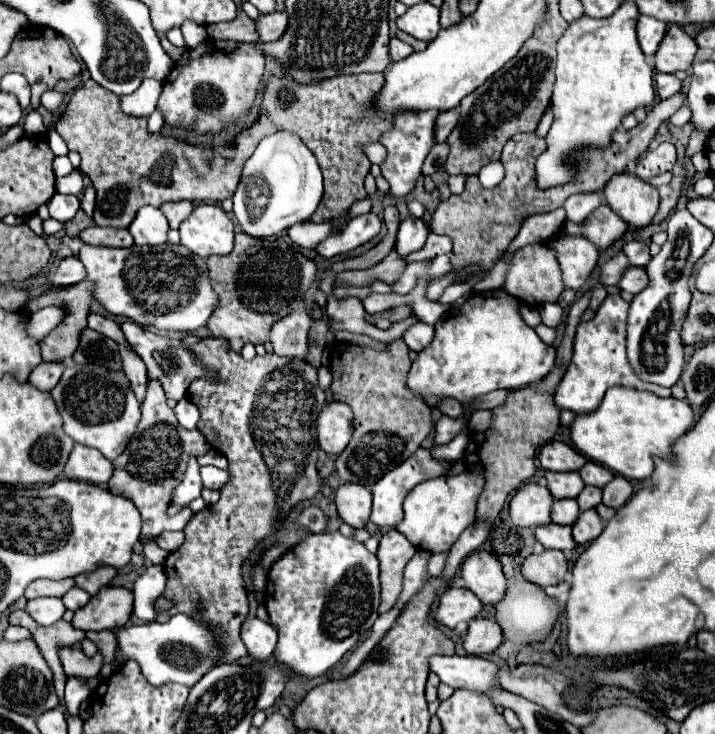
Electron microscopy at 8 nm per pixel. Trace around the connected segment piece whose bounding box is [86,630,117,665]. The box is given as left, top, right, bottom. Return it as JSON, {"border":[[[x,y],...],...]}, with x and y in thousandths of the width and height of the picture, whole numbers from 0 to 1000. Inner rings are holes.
{"border":[[[143,858],[143,861],[120,861],[120,869],[126,869],[134,877],[144,894],[144,905],[155,905],[161,892],[162,866],[157,858]]]}

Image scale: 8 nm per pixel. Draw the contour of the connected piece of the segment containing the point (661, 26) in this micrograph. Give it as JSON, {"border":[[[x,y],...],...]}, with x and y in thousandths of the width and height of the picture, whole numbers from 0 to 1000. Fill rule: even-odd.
{"border":[[[895,22],[892,27],[892,57],[898,63],[898,71],[912,79],[934,41],[934,33],[931,30],[920,30],[917,25],[912,22]]]}

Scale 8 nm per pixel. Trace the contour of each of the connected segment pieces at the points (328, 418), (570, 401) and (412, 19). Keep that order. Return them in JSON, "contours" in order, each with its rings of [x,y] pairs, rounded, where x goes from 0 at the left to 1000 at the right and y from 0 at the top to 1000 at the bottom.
{"contours":[[[[462,548],[450,556],[445,578],[445,605],[456,619],[476,619],[492,597],[495,564],[481,548]]],[[[850,401],[834,431],[825,439],[811,439],[803,460],[803,485],[800,493],[778,531],[778,553],[786,559],[800,559],[803,564],[822,564],[836,556],[845,537],[856,526],[881,526],[887,531],[906,531],[917,540],[937,540],[937,529],[906,523],[890,515],[890,507],[876,488],[876,431],[881,414],[870,409],[867,401]]],[[[593,3],[593,5],[573,8],[568,14],[568,19],[554,27],[554,33],[559,41],[571,44],[573,49],[604,57],[615,41],[613,22],[615,22],[615,14],[610,8],[604,8],[601,3]]]]}

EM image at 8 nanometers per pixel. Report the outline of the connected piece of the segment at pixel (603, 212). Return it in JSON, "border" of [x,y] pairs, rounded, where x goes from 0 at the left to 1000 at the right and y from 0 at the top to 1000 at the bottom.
{"border":[[[850,278],[836,281],[814,305],[792,308],[794,316],[820,322],[825,330],[834,332],[836,341],[848,341],[859,327],[870,324],[876,311],[878,311],[876,302],[862,289],[856,289]]]}

